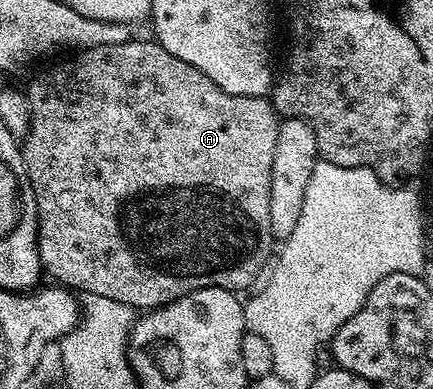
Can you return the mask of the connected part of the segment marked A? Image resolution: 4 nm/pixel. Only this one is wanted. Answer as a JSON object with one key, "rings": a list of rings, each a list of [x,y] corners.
{"rings":[[[132,39],[125,43],[113,43],[112,45],[102,45],[92,49],[84,49],[76,52],[68,61],[63,61],[60,65],[52,67],[48,73],[43,73],[40,77],[35,77],[31,81],[31,86],[26,86],[25,96],[27,108],[29,110],[29,126],[31,130],[27,133],[27,142],[22,142],[23,162],[27,168],[27,174],[31,180],[31,186],[37,199],[37,215],[39,216],[39,258],[43,264],[46,276],[52,277],[52,282],[66,287],[71,291],[92,292],[96,295],[103,295],[108,299],[117,300],[118,303],[129,304],[136,311],[150,311],[160,309],[162,305],[168,305],[170,301],[176,301],[178,297],[189,295],[198,289],[205,287],[221,287],[232,291],[239,289],[250,290],[255,281],[255,277],[268,264],[267,256],[271,253],[273,238],[271,235],[271,224],[269,223],[269,187],[271,186],[271,176],[273,175],[273,151],[277,147],[277,135],[279,134],[280,116],[275,112],[274,105],[267,97],[250,97],[249,95],[229,95],[229,91],[221,91],[209,75],[197,71],[193,63],[185,63],[185,59],[177,59],[177,55],[169,55],[165,47],[161,47],[158,41],[148,39],[148,41],[138,41]]]}

